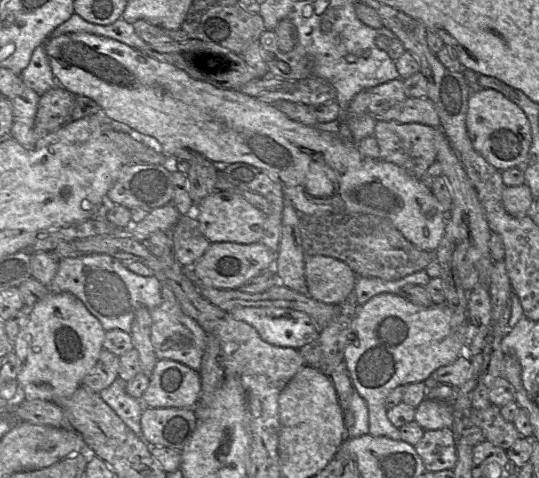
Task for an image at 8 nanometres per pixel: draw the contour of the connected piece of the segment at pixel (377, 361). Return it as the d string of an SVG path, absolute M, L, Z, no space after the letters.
M382 293L374 296L364 304L358 306L356 315L353 320L353 339L346 346L344 351L344 363L351 379L353 388L357 391L361 397L366 401L369 413L369 434L373 436L388 437L393 440L400 440L400 430L387 417L387 408L385 406L385 399L389 392L399 385L408 385L415 382L424 382L428 379L438 368L449 365L457 360L465 352L466 347L466 325L459 325L456 328L451 327L452 309L445 303L441 305L432 305L428 308L424 308L415 305L405 299L401 294Z

